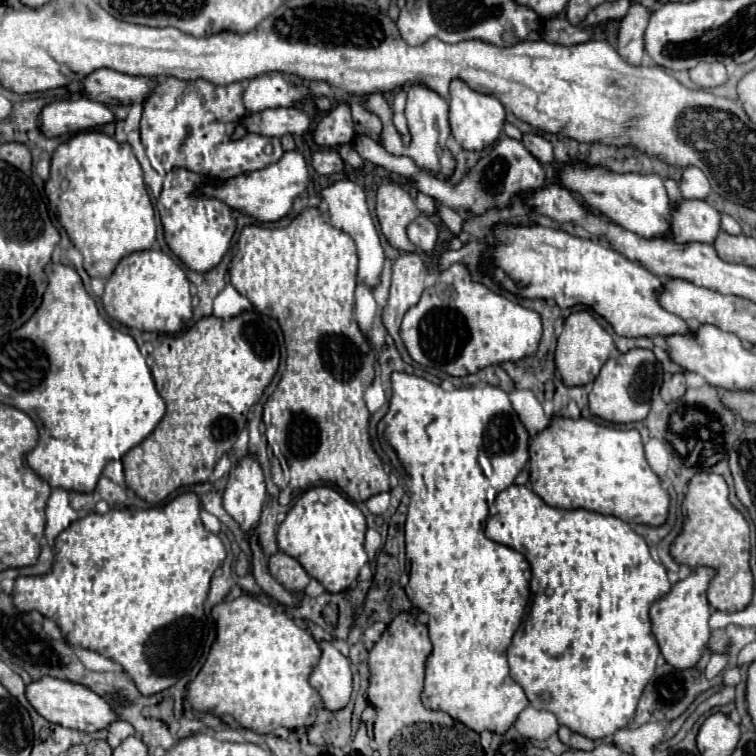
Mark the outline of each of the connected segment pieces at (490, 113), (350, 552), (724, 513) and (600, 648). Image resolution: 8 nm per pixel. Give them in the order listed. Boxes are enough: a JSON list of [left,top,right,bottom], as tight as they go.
[[450,80,506,150],[278,486,368,592],[670,474,754,612],[486,484,670,740]]

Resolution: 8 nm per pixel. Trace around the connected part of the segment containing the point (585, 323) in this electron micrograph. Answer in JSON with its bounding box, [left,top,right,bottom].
[556,312,614,386]

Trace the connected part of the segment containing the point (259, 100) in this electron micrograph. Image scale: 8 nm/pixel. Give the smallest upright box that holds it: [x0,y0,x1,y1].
[242,72,332,112]

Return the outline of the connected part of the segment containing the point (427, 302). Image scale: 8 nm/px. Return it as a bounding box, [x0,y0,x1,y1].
[400,264,542,376]

